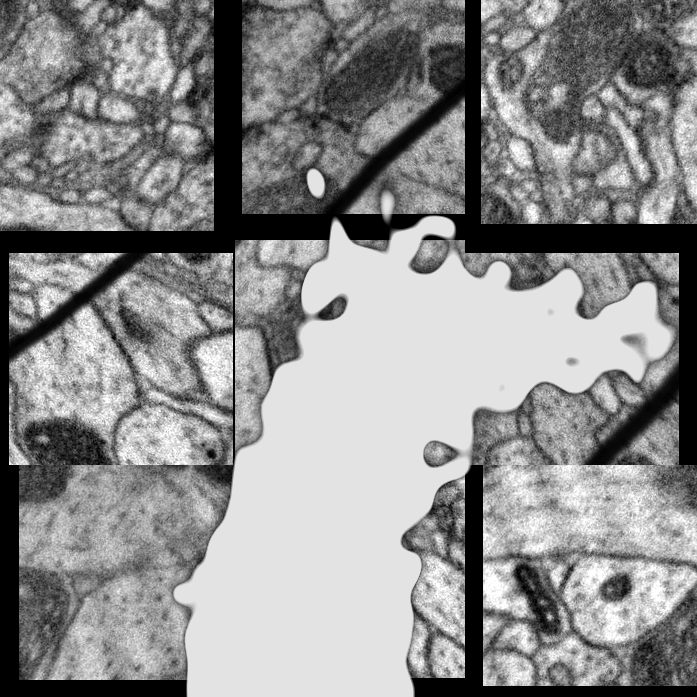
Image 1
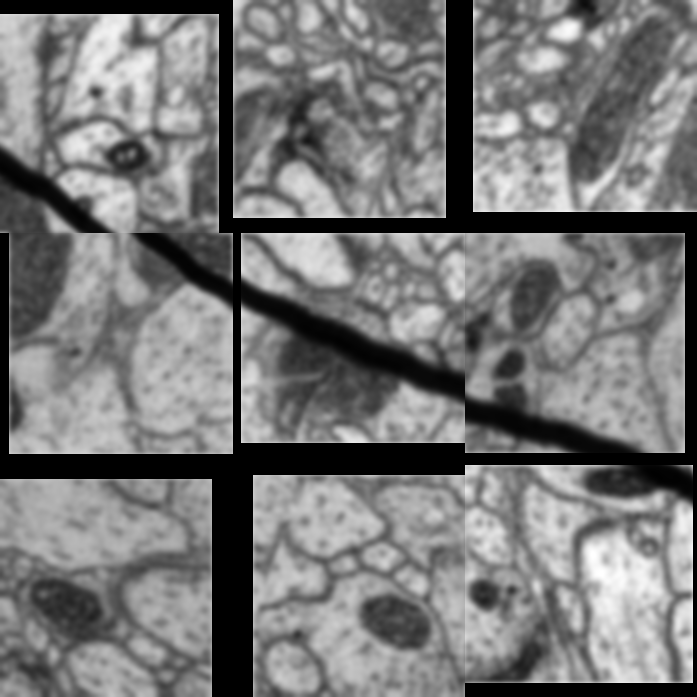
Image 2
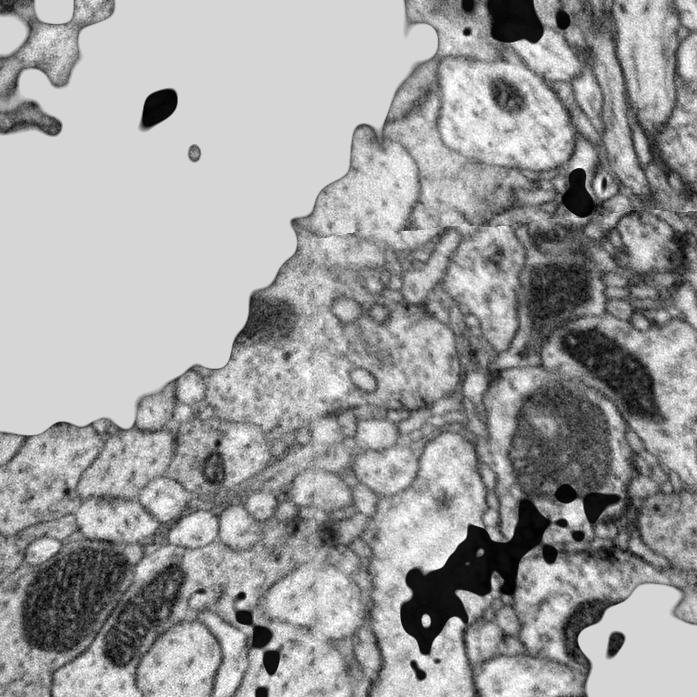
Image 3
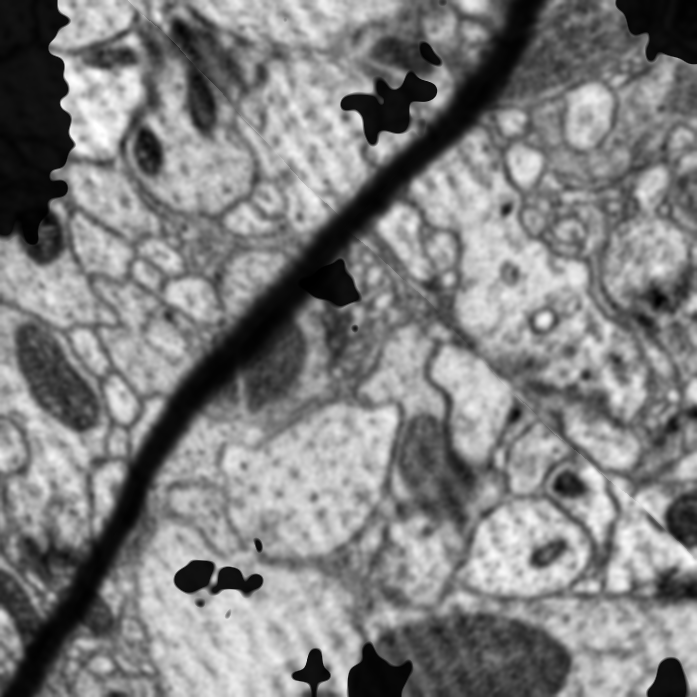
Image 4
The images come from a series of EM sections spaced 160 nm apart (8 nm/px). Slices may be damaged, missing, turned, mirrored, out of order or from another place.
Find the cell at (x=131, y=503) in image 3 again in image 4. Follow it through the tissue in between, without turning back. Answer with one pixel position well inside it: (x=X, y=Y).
(x=102, y=251)

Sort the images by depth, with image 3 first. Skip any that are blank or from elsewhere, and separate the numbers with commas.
3, 1, 2, 4

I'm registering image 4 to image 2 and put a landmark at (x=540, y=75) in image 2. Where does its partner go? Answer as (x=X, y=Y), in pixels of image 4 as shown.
(x=565, y=152)

